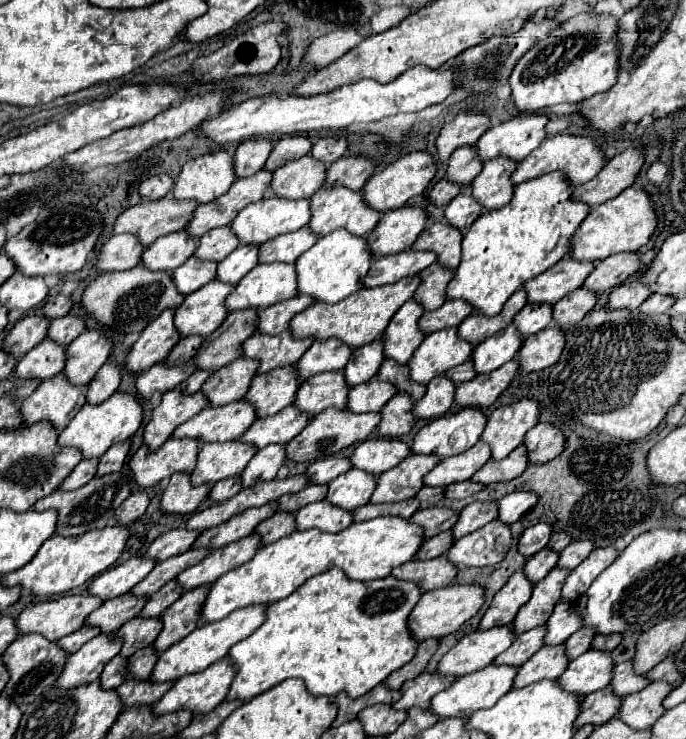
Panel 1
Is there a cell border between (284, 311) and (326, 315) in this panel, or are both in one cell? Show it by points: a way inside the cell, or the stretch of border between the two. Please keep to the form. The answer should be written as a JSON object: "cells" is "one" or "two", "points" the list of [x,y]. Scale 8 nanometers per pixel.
{"cells":"two","points":[[290,329],[291,320],[299,312],[303,312],[303,310],[317,302]]}

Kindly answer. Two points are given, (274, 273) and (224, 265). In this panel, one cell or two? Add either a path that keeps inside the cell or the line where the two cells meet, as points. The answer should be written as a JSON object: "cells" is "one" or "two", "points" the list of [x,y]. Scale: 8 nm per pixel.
{"cells":"two","points":[[236,285],[239,284],[239,282],[251,270],[253,270],[255,266],[258,266],[260,263]]}

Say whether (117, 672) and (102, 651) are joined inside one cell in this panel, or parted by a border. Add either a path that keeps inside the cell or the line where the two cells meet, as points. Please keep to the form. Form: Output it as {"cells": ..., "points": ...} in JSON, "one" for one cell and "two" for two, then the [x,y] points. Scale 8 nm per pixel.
{"cells":"two","points":[[98,680],[101,677],[101,674],[103,673],[105,666],[113,658],[115,658],[115,656],[120,655]]}

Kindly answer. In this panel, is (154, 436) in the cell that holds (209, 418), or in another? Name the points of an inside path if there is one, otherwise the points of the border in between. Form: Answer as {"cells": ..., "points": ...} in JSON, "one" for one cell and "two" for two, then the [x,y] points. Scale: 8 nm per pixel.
{"cells":"two","points":[[172,437],[172,433],[181,424],[184,424],[210,405]]}

